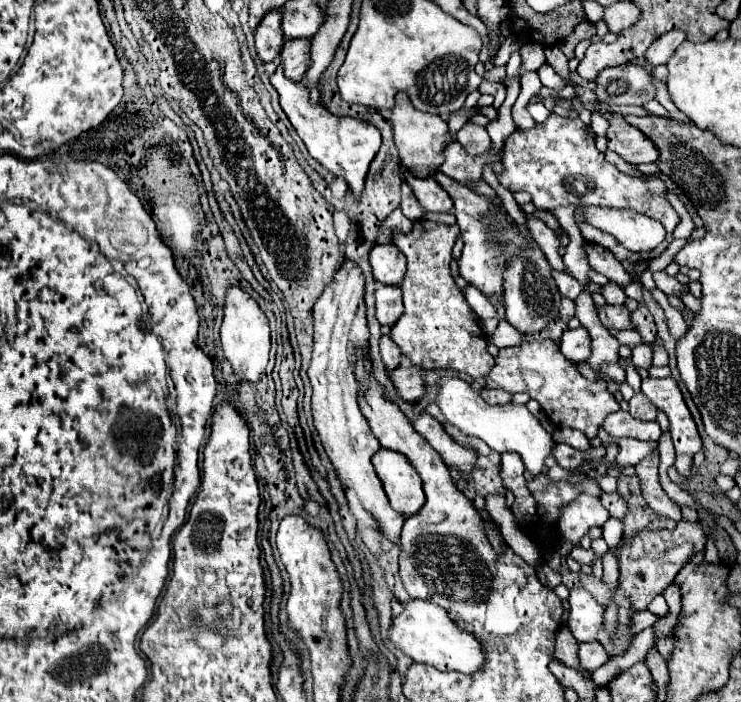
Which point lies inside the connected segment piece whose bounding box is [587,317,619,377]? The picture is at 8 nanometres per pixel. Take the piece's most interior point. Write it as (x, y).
(605, 349)

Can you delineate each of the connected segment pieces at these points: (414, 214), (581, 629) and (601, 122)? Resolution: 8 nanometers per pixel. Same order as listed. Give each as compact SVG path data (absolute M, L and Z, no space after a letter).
M405 183L401 185L401 195L403 195L403 199L401 199L401 211L403 211L403 215L409 217L409 219L413 219L413 221L421 219L425 215L425 209L419 205L419 201L415 199L415 195L413 195L413 191L411 191L409 185L405 185Z
M571 589L569 595L569 621L567 627L571 629L577 641L593 641L603 627L603 607L591 597L585 589Z
M599 114L591 115L591 126L593 131L601 137L606 137L606 132L609 127L608 121Z

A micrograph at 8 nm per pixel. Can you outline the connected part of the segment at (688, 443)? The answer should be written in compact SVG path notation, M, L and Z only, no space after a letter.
M673 377L665 379L643 379L641 391L655 403L669 419L671 423L671 439L677 451L675 457L675 469L679 475L691 477L691 465L693 455L703 449L701 437L697 431L697 425L683 401L683 395L677 387L677 381Z

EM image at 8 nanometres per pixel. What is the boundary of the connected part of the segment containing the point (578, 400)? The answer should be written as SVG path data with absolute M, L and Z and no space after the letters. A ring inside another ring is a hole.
M551 339L525 341L519 347L499 349L495 367L485 377L489 389L505 389L509 393L525 391L531 399L539 401L543 411L557 427L571 427L583 431L589 439L597 437L597 429L609 413L619 411L619 402L607 389L605 381L585 379L577 367L567 361Z

